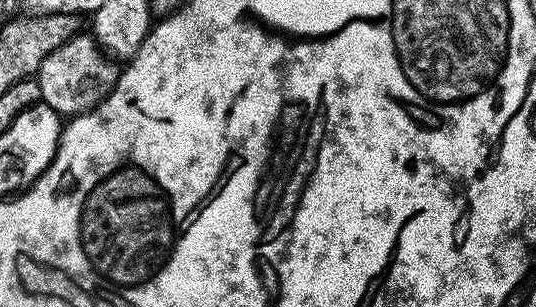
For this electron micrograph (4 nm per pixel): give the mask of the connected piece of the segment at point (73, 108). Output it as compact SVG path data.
M80 33L65 45L57 45L45 61L41 61L38 73L41 85L41 100L60 117L74 117L97 106L100 100L111 92L119 79L120 68L110 63L108 52L101 46L94 34Z

